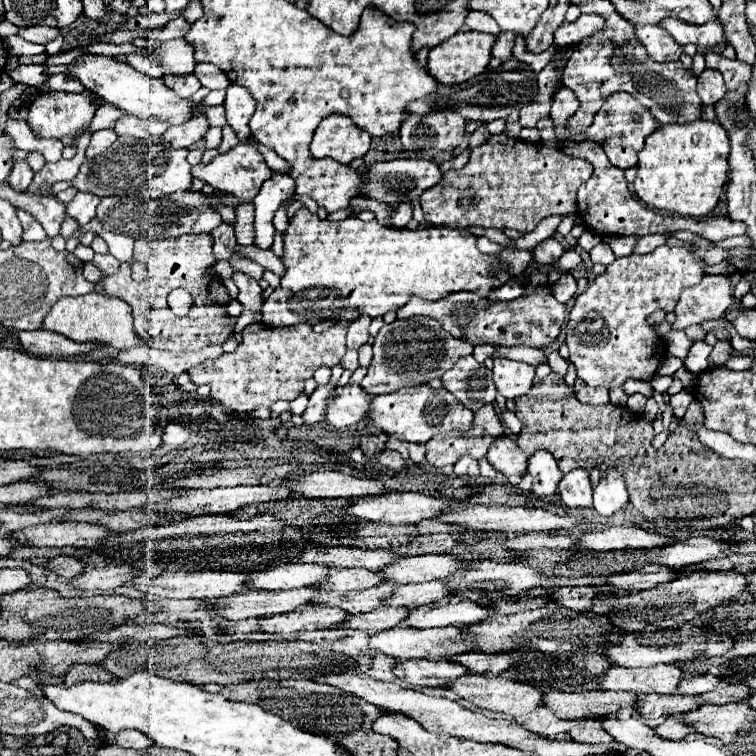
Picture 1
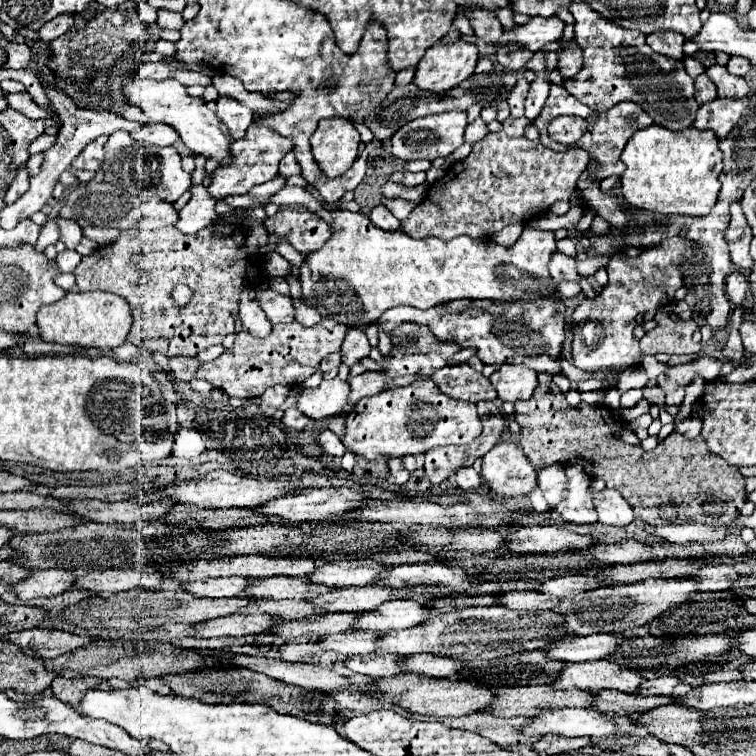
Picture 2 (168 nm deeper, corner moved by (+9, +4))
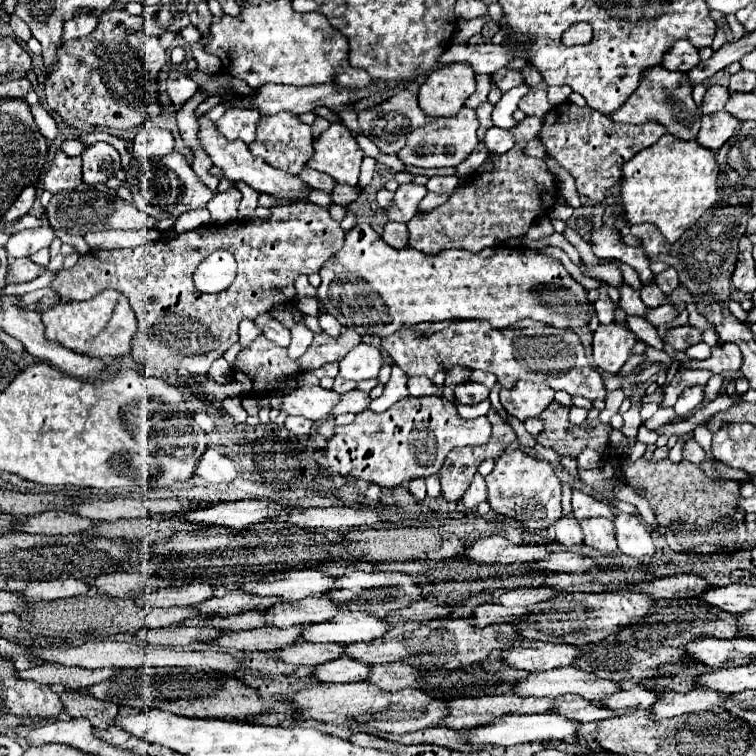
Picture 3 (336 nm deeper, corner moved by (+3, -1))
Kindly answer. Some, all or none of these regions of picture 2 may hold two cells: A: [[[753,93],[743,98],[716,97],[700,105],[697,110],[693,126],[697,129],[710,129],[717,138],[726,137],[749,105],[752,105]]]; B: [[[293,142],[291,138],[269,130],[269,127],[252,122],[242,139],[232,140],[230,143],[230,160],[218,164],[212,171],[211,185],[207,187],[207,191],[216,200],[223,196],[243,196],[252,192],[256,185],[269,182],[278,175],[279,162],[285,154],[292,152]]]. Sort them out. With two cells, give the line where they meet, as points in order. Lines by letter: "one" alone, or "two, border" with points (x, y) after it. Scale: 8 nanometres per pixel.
A: one
B: one

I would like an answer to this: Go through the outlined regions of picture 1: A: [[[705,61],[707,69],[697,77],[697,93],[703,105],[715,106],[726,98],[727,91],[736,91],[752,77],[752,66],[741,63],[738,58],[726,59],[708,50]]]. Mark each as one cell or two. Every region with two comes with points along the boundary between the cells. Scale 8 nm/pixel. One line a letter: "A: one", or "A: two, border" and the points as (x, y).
A: two, border (707, 68), (716, 70), (721, 75), (727, 90)

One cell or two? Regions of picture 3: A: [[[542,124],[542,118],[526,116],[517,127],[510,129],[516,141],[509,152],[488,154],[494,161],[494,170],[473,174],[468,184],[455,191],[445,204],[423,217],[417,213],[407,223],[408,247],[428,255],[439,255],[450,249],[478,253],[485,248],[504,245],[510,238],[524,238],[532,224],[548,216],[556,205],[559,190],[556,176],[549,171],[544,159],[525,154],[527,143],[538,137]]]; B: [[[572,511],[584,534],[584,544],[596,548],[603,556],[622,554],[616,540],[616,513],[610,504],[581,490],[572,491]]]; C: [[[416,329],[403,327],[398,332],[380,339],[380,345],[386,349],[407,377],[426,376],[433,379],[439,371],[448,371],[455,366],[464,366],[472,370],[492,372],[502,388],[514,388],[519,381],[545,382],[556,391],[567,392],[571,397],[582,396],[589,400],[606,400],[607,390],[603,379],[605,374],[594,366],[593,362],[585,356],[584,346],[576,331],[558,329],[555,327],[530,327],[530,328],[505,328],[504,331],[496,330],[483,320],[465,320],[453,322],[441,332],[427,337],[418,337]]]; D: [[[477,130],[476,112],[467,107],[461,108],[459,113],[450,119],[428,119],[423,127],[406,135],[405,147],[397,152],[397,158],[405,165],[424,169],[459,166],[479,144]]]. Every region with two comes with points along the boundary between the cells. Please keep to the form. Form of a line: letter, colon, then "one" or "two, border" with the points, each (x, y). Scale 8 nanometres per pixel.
A: one
B: two, border (613, 521), (602, 517), (594, 517), (582, 519), (579, 522)
C: one
D: one

